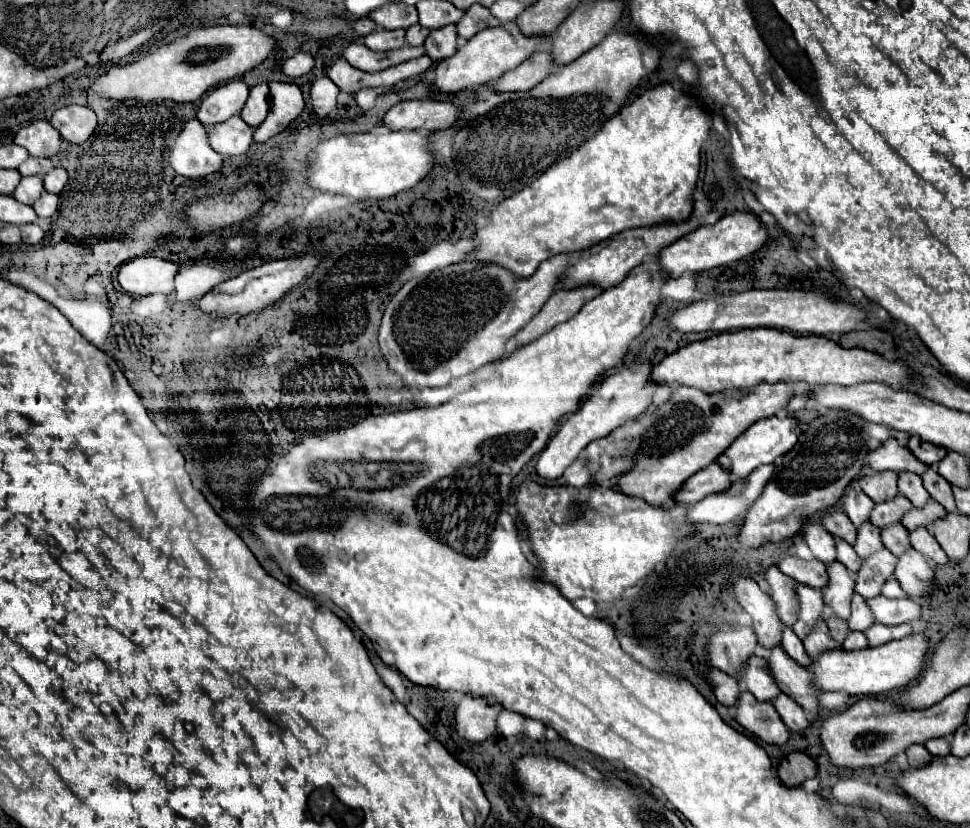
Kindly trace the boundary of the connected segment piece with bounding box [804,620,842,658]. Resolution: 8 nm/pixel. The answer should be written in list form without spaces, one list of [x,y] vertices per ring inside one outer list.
[[[818,620],[814,630],[804,638],[804,648],[810,658],[816,658],[816,654],[820,654],[820,650],[832,650],[832,648],[842,648],[842,646],[836,644],[836,640],[832,640],[832,636],[828,634],[826,622]]]

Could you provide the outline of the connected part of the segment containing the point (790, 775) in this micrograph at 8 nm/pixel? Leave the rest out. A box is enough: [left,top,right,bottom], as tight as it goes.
[778,752,816,786]

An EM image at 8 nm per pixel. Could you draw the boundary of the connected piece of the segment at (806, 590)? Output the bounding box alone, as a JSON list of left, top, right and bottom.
[792,584,824,638]

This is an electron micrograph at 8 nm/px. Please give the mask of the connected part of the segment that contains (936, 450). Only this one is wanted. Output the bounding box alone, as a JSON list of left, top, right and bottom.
[908,436,946,464]

